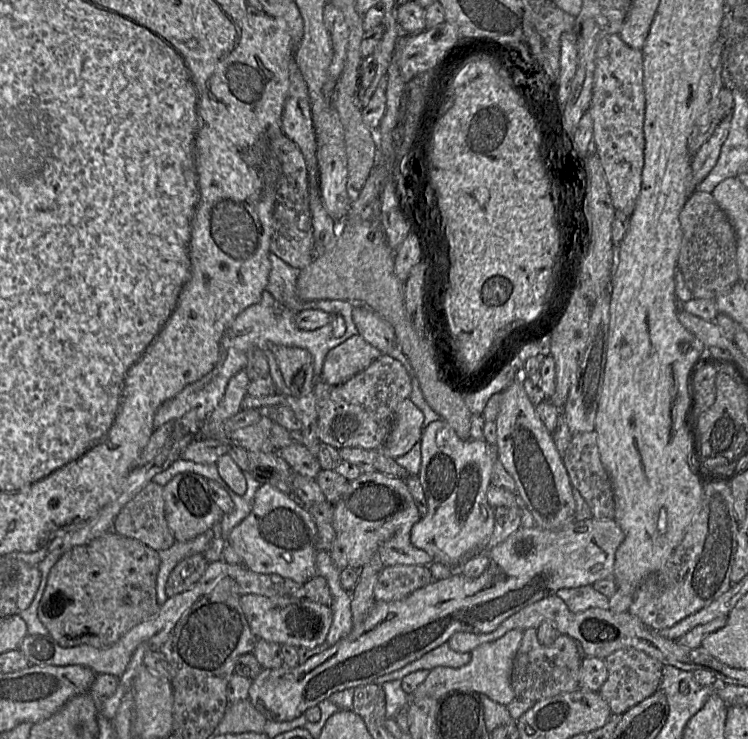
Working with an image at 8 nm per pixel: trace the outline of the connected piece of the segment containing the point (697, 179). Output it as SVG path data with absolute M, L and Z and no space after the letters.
M730 116L721 120L712 135L701 146L699 151L692 156L692 186L697 190L698 185L711 172L716 165L721 148L730 129Z

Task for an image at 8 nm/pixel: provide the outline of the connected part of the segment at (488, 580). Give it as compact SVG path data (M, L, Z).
M613 519L573 520L558 529L520 527L489 550L489 565L478 578L469 578L456 570L449 578L434 580L397 601L375 601L365 620L353 626L349 634L327 650L293 668L262 669L252 680L248 700L267 721L291 721L336 692L364 686L376 678L399 670L447 642L457 632L487 634L523 608L555 594L562 588L592 585L613 576L615 554L625 534Z

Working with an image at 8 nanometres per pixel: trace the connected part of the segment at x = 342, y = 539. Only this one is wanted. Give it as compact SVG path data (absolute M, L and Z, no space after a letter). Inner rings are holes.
M377 470L362 473L358 478L349 481L347 490L334 505L332 527L335 531L335 539L328 553L339 569L361 569L377 553L385 567L397 564L429 566L434 562L433 556L413 546L410 540L411 529L420 518L419 510L404 479Z

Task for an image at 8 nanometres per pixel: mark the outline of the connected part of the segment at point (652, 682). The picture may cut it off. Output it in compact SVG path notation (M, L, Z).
M619 649L604 658L604 662L608 675L598 693L609 705L612 715L623 714L659 688L664 664L641 650Z

